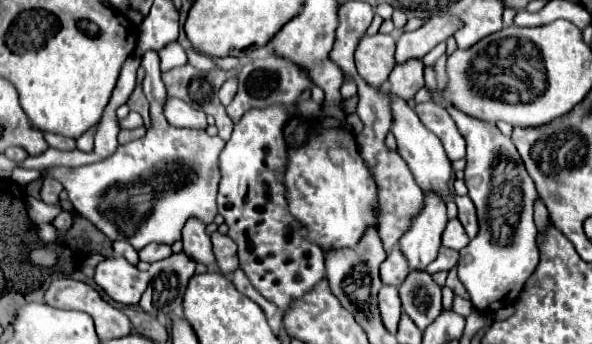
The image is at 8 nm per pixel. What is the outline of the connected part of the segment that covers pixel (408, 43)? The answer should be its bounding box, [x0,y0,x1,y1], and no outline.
[394,17,460,63]

